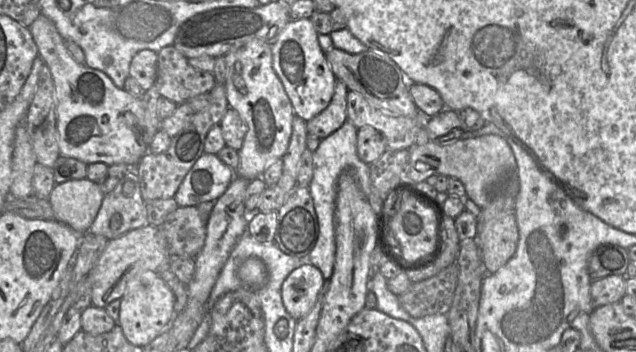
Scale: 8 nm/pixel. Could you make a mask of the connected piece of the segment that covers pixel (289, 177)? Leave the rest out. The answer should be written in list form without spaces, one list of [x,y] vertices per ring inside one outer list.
[[[294,116],[289,146],[282,157],[283,174],[277,184],[266,187],[263,191],[257,206],[258,212],[278,211],[298,185],[299,162],[304,150],[307,148],[307,135],[306,121]]]

